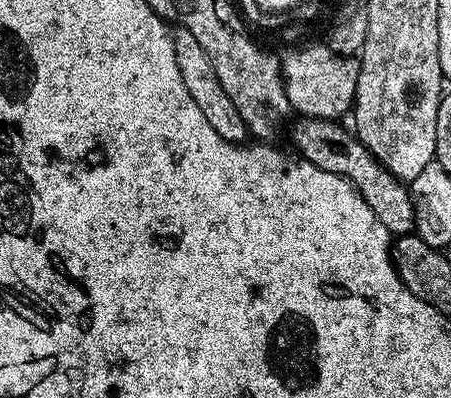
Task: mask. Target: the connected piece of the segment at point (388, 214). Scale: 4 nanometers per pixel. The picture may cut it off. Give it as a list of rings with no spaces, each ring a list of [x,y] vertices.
[[[305,117],[297,122],[292,129],[292,141],[296,144],[295,152],[303,160],[322,167],[322,171],[345,177],[359,191],[362,199],[366,199],[370,211],[378,215],[382,227],[386,227],[389,233],[408,235],[413,232],[416,212],[407,184],[400,182],[391,171],[382,167],[378,159],[372,157],[372,152],[335,120],[323,121],[320,117]]]

